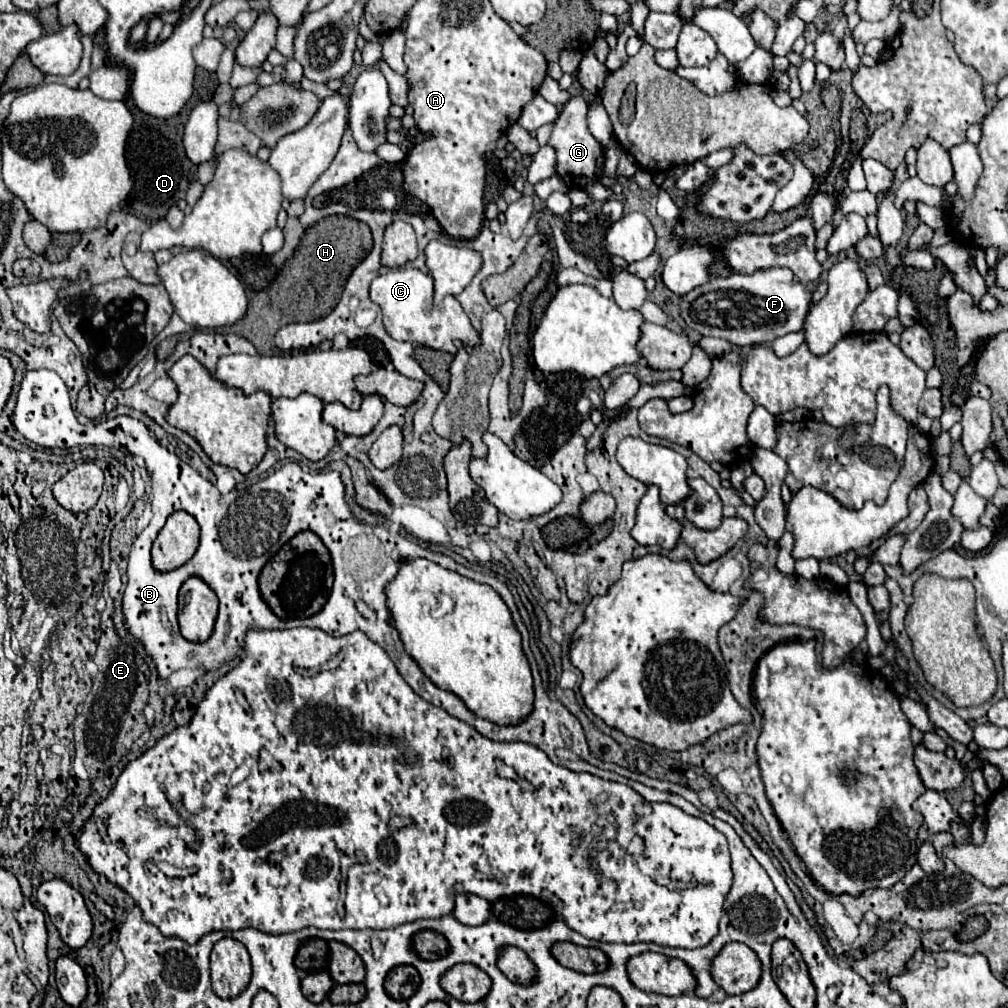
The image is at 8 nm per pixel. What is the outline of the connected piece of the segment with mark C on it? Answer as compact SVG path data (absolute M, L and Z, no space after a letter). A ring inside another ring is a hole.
M391 269L385 275L379 275L371 283L371 299L381 307L383 313L383 325L387 333L397 341L417 341L419 345L457 353L455 339L463 341L463 345L477 345L479 333L471 325L469 317L465 315L461 303L455 297L443 299L443 307L437 309L433 305L433 279L419 271L419 269Z

